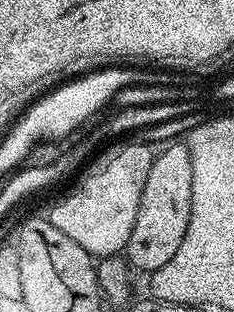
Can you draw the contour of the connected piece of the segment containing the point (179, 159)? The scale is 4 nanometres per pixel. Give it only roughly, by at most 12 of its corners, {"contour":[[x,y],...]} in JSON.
{"contour":[[192,154],[152,160],[126,253],[157,271],[192,217]]}

